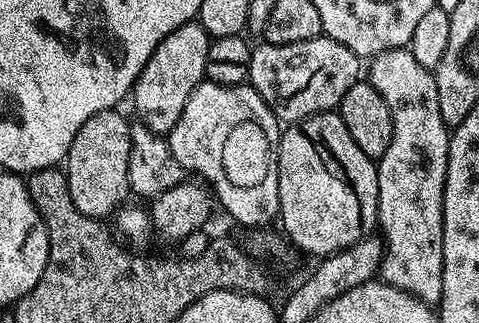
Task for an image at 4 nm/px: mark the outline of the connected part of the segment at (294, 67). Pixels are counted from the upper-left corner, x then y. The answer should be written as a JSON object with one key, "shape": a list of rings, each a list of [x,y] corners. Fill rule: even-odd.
{"shape":[[[326,34],[292,44],[260,43],[261,46],[252,47],[251,65],[249,66],[249,84],[257,94],[273,110],[273,114],[280,122],[294,122],[303,120],[307,116],[315,116],[318,112],[329,112],[338,109],[345,90],[360,79],[360,57],[350,52],[341,42],[331,40]]]}

